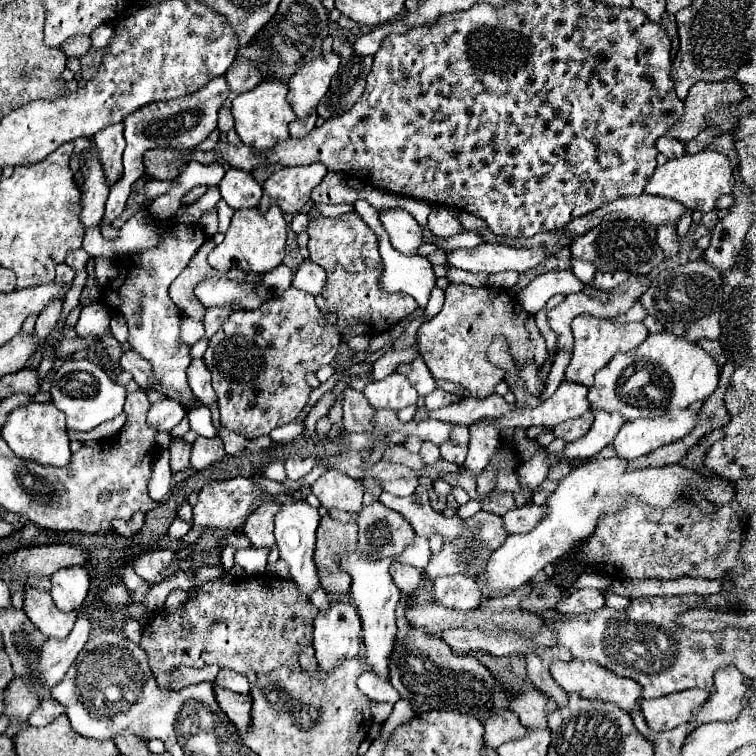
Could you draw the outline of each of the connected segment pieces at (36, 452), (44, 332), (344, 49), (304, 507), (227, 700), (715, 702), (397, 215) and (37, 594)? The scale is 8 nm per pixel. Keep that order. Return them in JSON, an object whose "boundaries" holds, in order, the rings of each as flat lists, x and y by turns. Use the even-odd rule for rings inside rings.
{"boundaries":[[[31,402,27,406,19,406,11,412,1,436,9,444,9,448,25,460,39,462,43,466,65,466,71,460,69,450,69,438,67,438,67,426,65,426,65,414,57,410,51,402,37,404]],[[51,302,49,306,45,306,45,310,37,316,37,322,35,322,35,334,33,338,37,340,37,350,39,352,43,348,43,342,47,340,47,336,53,332,57,320,59,320,59,314,61,314,61,306,63,302]],[[341,42,337,54,341,56,341,68,337,76,333,76,329,92,319,102,317,114,321,118,333,118,347,112,363,94,365,78,371,72,373,56,357,56,349,42]],[[295,502,295,504,281,504,281,512,275,516,275,538,277,548,281,554,281,560,287,562,293,582,297,584,297,590,301,596,309,598,315,590,321,588,317,568,313,564,313,550,315,550,315,530,319,526,319,510,311,508,307,502]],[[215,686,215,696,223,712,239,730,249,728,249,716,251,716,251,706,253,706,253,700,249,694,237,694,237,692,233,694,225,688]],[[727,666,715,674,715,692,707,700,707,704,697,712,693,722,705,724,713,720,733,720,739,716,743,702,749,696,749,686,745,684,745,676,735,668]],[[389,210,379,216,395,250,405,256,419,254,419,246,423,244,423,228,417,220,405,210]],[[25,588,25,614,45,638,55,640,63,640,77,620,75,610,73,612,57,610,49,592,35,588]]]}

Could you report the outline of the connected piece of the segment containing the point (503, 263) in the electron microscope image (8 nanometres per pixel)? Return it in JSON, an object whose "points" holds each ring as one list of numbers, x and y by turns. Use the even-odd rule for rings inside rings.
{"points":[[481,244,471,250,453,250,447,254,447,260,451,266,469,270,469,272,503,272,503,270,515,270,525,272,529,268,535,268,543,258,547,258,547,248,509,248,501,244]]}

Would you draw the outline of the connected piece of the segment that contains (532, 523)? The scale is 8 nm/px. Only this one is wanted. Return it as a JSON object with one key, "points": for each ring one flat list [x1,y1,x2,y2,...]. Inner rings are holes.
{"points":[[529,502,521,508,507,512,503,516,503,524,509,534,525,534,537,526,537,520,541,520,543,514,545,514,545,506,537,506]]}

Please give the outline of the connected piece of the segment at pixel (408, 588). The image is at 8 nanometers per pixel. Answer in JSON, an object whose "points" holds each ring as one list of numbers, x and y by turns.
{"points":[[391,562,389,566,391,570,391,576,393,576,393,582,395,586,401,590,401,594,407,594,411,596,417,588,419,588,419,582,421,582,421,572,409,564,401,564,401,562]]}

